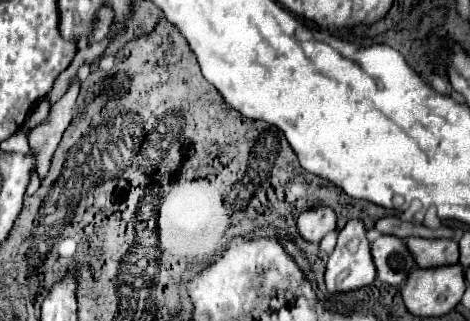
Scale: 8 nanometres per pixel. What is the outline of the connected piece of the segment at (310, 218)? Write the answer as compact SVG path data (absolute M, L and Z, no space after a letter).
M330 207L304 211L298 217L298 233L308 243L318 243L326 233L336 229L336 215Z

